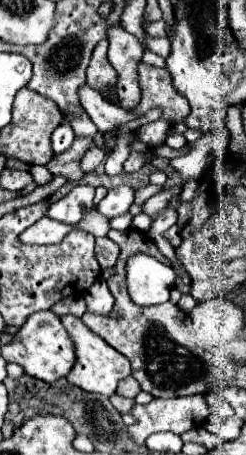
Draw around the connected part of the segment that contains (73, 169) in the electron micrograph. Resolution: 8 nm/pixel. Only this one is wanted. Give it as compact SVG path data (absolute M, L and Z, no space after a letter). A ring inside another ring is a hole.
M76 137L74 145L72 145L68 151L64 151L64 153L60 153L60 155L54 155L52 161L46 163L46 169L48 169L52 175L56 175L56 173L64 175L68 181L80 181L80 179L84 177L84 173L80 171L80 165L78 165L78 163L80 163L82 155L88 151L90 145L92 145L92 139Z

